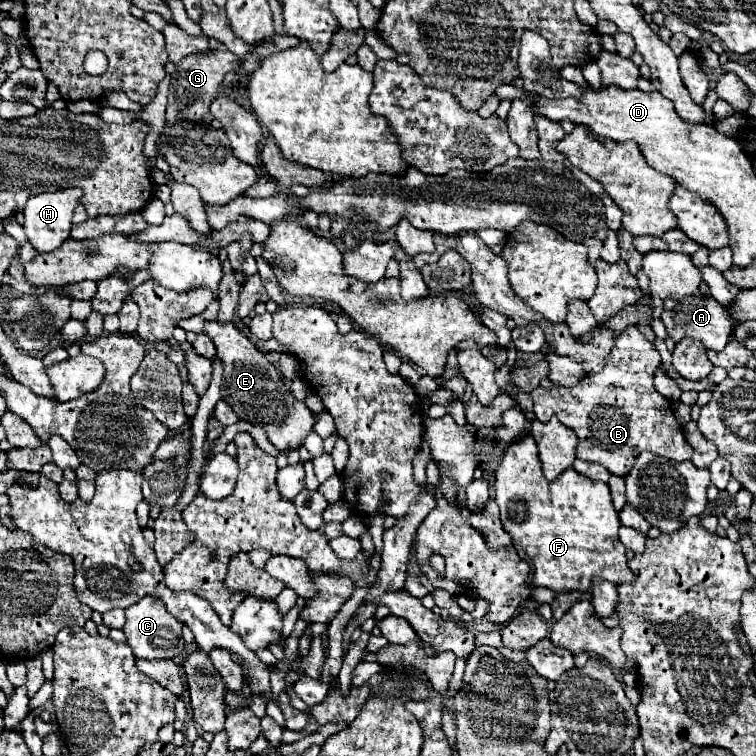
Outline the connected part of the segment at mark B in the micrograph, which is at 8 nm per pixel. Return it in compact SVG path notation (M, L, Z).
M628 326L618 338L616 344L610 352L610 358L604 366L602 372L598 374L586 374L576 386L566 388L566 386L552 386L550 390L544 388L534 388L532 390L532 400L534 400L534 414L540 422L548 422L552 414L558 416L562 424L572 428L578 434L578 446L576 446L576 456L586 462L602 464L608 472L616 476L626 476L628 470L634 466L634 458L642 450L652 450L658 456L670 458L670 460L690 460L692 458L692 446L684 438L684 428L676 420L672 412L672 402L662 396L654 388L654 370L660 364L660 354L652 346L650 340L644 338L642 332L638 332L636 326Z

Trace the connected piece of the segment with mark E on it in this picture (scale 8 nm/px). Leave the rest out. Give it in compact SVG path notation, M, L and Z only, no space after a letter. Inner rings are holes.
M216 320L208 322L204 326L204 334L212 338L216 344L218 358L224 362L224 380L222 380L222 400L236 412L240 420L250 422L252 426L260 426L266 430L268 440L278 450L288 450L298 444L304 444L304 438L308 432L312 432L314 426L314 414L312 410L294 398L294 394L286 388L282 374L276 370L276 366L266 358L264 352L260 352L242 332L238 332L232 324L220 326Z

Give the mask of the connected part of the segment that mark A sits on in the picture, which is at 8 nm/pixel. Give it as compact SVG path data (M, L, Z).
M696 292L682 300L664 302L662 322L668 330L668 336L674 342L680 342L684 336L690 336L694 340L700 340L708 350L722 350L728 344L728 338L734 330L734 322L732 318L728 318L724 306L718 304L710 294L702 294L702 292Z

